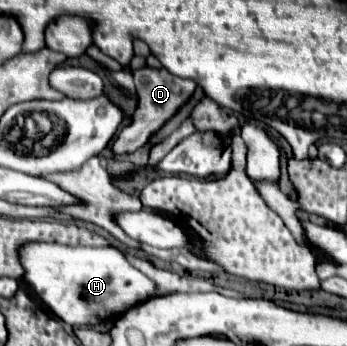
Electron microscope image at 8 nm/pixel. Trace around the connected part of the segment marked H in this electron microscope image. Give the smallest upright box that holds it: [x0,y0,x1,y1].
[19,244,156,328]

